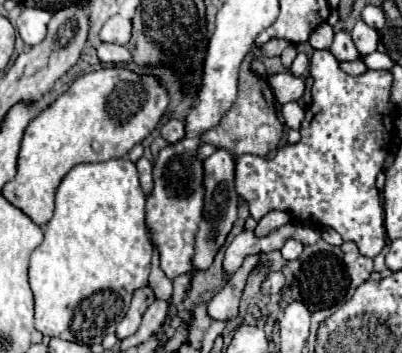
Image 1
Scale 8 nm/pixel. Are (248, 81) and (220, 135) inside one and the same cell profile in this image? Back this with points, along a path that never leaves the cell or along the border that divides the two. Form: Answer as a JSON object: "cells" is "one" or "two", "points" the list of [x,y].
{"cells":"one","points":[[233,111]]}

